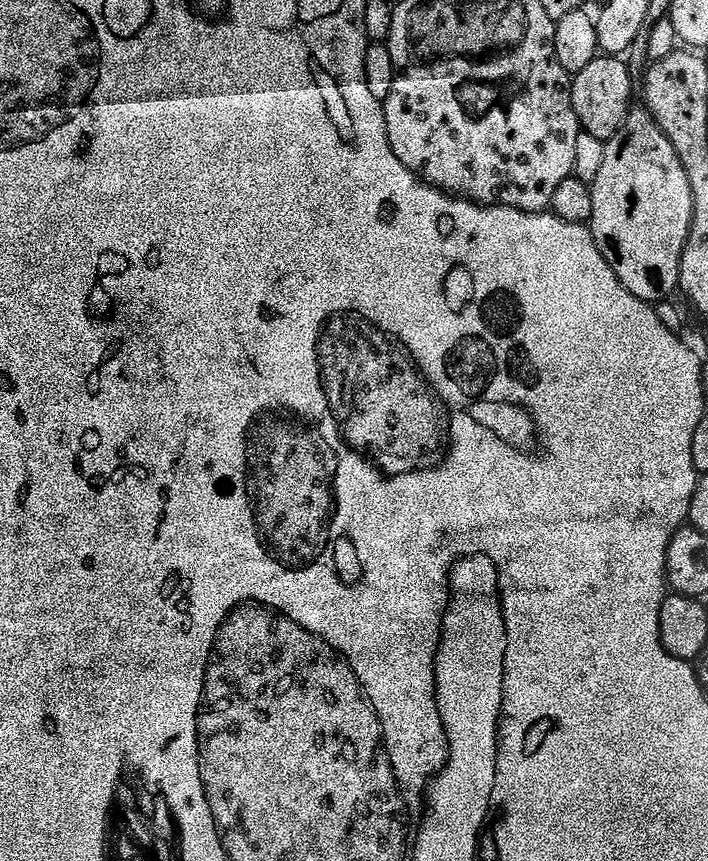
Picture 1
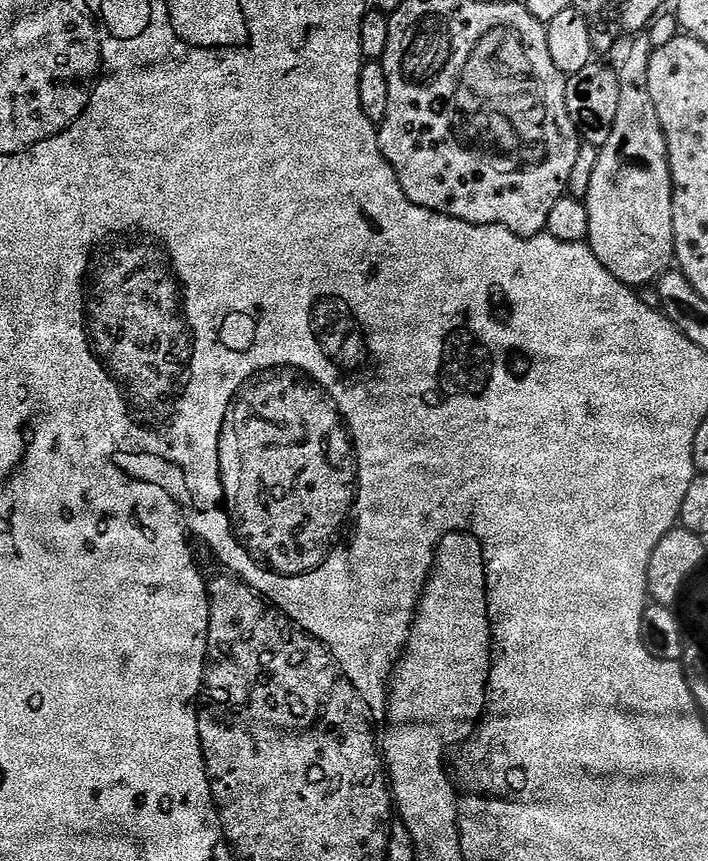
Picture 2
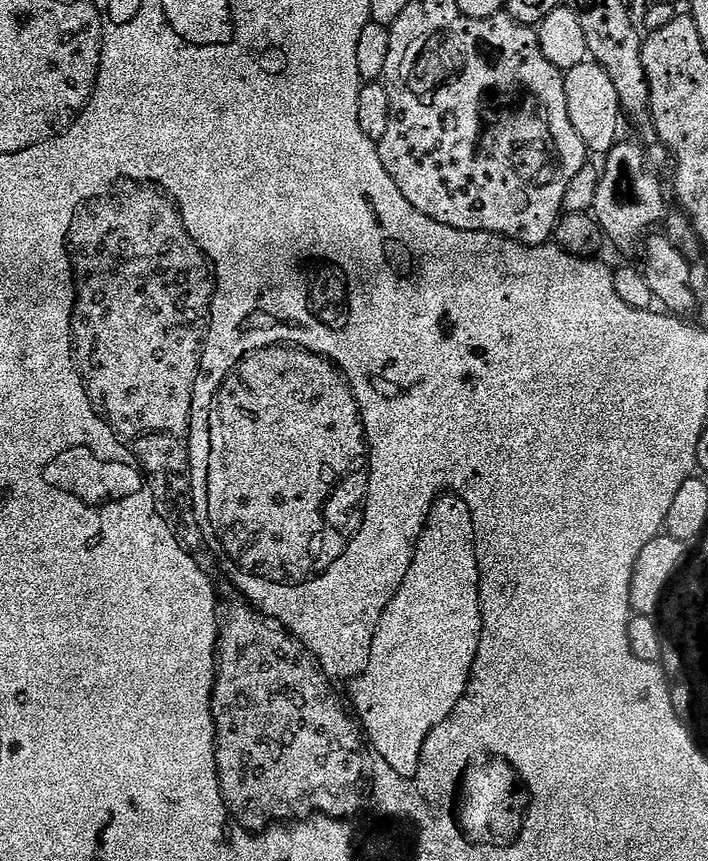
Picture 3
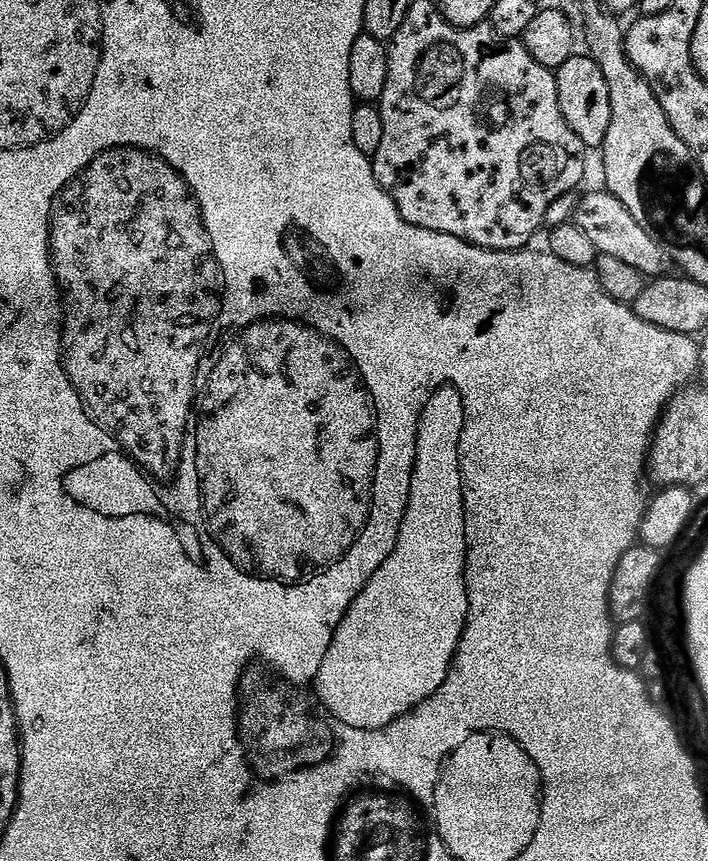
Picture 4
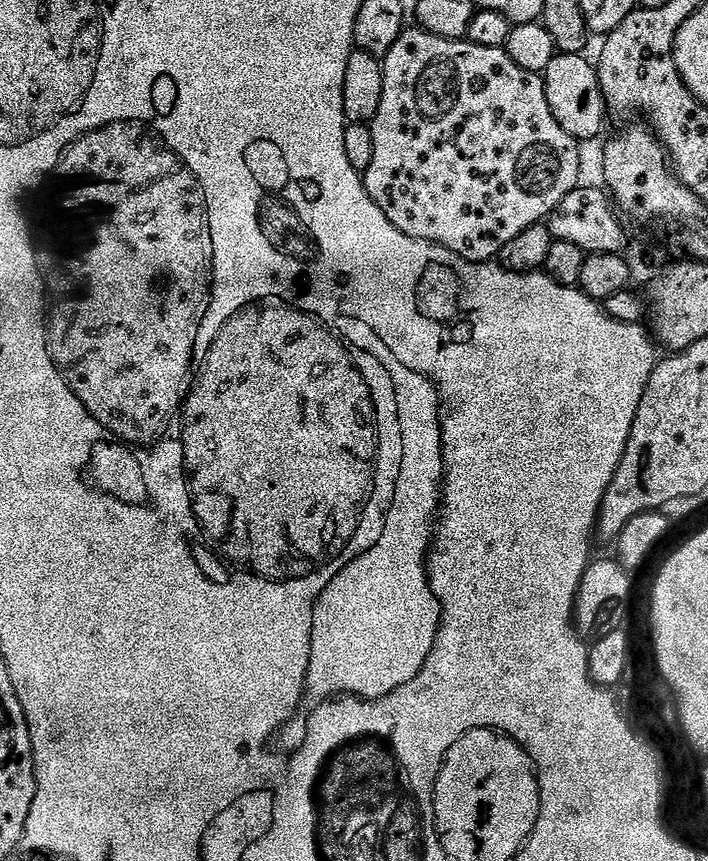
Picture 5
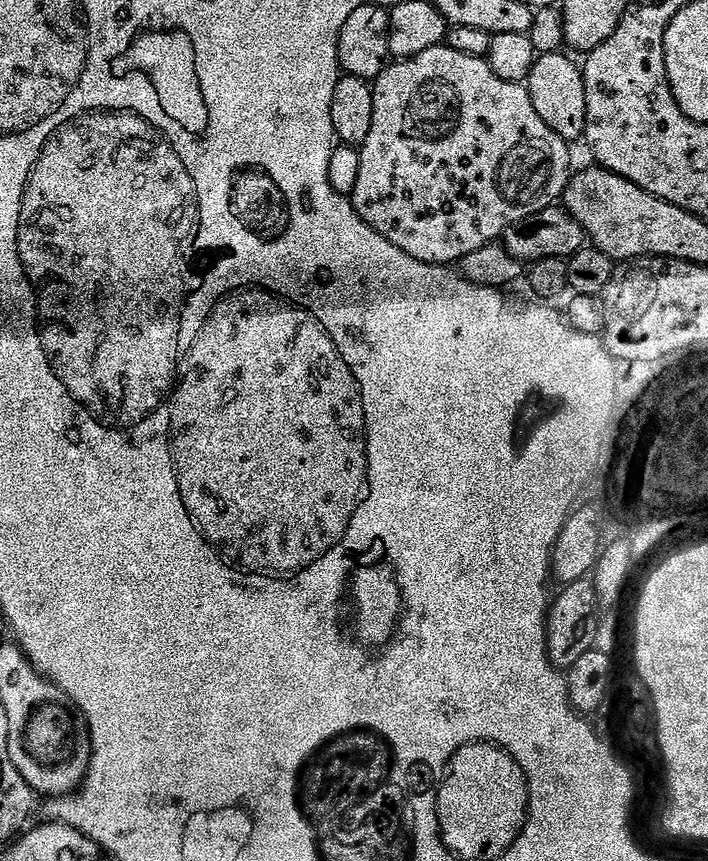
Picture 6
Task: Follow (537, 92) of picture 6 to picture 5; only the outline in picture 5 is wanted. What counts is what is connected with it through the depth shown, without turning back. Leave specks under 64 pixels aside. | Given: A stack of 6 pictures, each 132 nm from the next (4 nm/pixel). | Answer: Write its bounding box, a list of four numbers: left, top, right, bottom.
[542,53,606,142]

